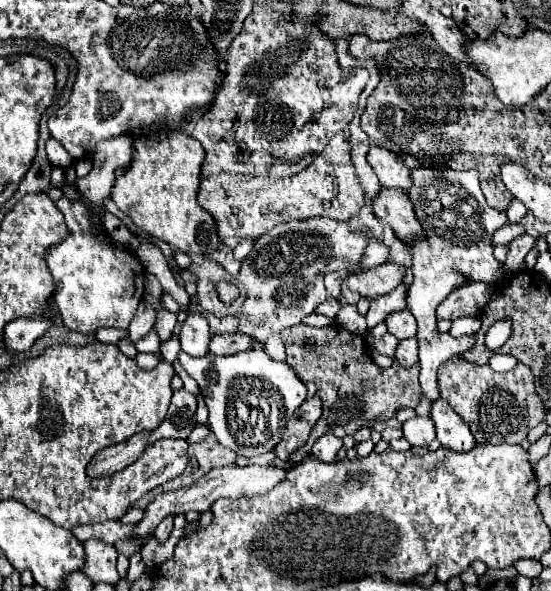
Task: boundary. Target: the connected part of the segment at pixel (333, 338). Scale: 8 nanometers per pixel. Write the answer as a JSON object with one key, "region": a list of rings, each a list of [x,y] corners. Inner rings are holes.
{"region":[[[298,325],[284,329],[280,333],[280,339],[284,339],[286,343],[286,363],[302,381],[312,379],[316,383],[322,407],[328,409],[322,413],[322,419],[328,419],[328,431],[336,437],[354,435],[354,431],[362,427],[374,427],[376,421],[384,423],[392,419],[396,411],[404,407],[416,409],[416,405],[420,403],[422,389],[418,383],[418,365],[406,369],[394,359],[388,369],[380,369],[364,349],[364,339],[356,333],[346,331],[344,327],[330,325],[324,329],[316,329],[310,325]],[[302,331],[304,337],[314,341],[312,349],[302,347]]]}

